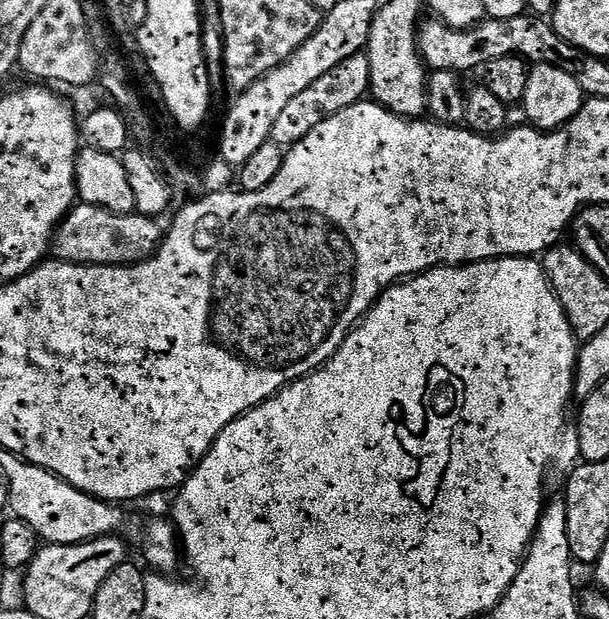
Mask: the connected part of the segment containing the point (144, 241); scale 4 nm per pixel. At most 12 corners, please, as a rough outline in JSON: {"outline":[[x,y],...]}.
{"outline":[[78,202],[51,252],[63,264],[141,264],[160,219]]}

